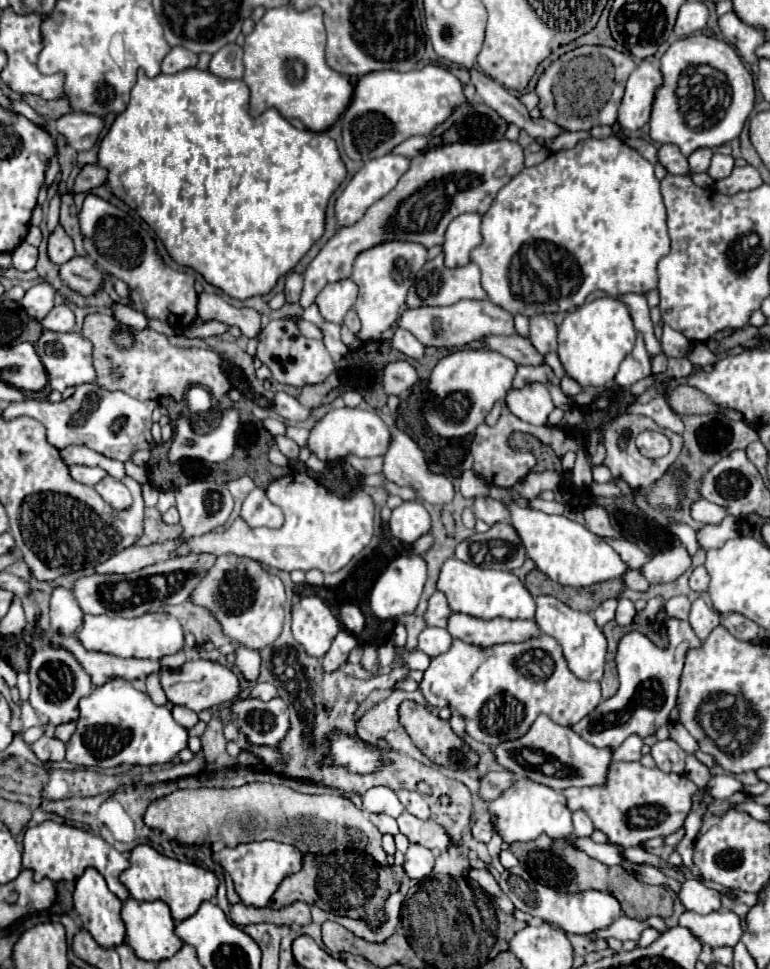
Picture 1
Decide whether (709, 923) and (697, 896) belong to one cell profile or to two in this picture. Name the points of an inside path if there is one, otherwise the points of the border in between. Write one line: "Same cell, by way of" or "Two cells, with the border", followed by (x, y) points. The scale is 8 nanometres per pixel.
Two cells, with the border (684, 910), (689, 910), (693, 913), (704, 915), (722, 909)

